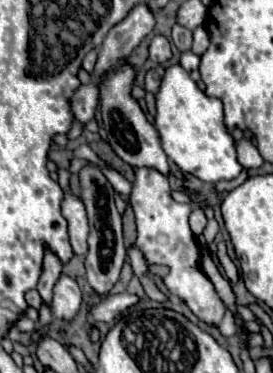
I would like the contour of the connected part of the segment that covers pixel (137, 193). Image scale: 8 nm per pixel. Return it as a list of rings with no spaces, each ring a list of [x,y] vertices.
[[[143,168],[143,170],[135,170],[135,174],[137,174],[137,182],[133,184],[133,196],[131,196],[131,206],[137,220],[135,246],[143,252],[143,258],[147,264],[169,266],[169,274],[163,278],[163,282],[171,294],[179,296],[199,320],[211,326],[219,326],[225,314],[225,304],[215,292],[213,282],[203,274],[199,266],[201,250],[187,224],[191,206],[171,200],[169,196],[171,188],[169,188],[167,176],[159,174],[157,170]]]

